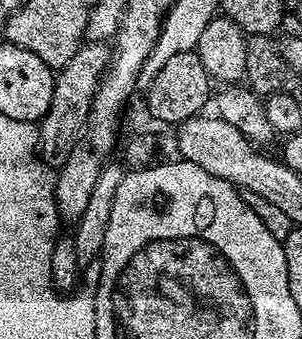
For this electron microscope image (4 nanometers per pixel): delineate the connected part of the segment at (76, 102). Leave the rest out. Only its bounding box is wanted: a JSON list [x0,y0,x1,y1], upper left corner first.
[38,43,112,155]

